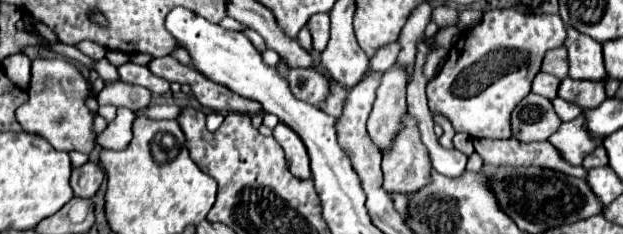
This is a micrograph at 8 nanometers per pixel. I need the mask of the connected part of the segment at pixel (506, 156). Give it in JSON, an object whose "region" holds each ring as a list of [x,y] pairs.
{"region":[[[475,140],[475,152],[483,158],[487,166],[537,166],[551,168],[569,176],[585,178],[587,170],[583,166],[567,164],[559,152],[549,142],[517,142],[507,140]]]}

